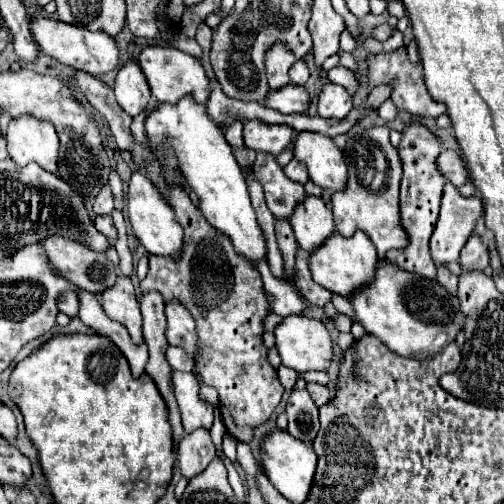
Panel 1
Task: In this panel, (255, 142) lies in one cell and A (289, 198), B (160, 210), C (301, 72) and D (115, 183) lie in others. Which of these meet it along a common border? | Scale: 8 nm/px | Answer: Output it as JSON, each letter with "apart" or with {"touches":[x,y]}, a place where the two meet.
{"A":{"touches":[267,152]},"B":"apart","C":"apart","D":"apart"}

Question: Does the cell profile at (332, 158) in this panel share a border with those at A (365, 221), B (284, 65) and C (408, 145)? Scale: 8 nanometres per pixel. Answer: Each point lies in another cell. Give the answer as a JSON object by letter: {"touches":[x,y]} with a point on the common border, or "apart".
{"A":{"touches":[347,173]},"B":"apart","C":"apart"}

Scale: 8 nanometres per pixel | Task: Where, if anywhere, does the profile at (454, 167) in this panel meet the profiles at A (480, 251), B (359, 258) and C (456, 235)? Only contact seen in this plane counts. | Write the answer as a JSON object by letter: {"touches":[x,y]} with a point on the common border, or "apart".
{"A":"apart","B":"apart","C":{"touches":[453,184]}}

